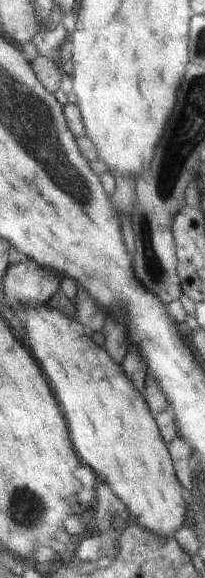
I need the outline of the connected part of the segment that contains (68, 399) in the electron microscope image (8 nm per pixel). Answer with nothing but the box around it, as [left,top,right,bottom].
[19,303,187,537]

